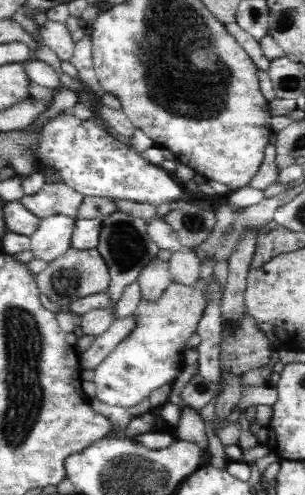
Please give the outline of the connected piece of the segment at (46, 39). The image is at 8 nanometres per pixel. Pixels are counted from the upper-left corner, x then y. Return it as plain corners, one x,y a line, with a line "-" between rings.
48,17
42,25
36,25
34,31
24,29
34,43
46,45
46,49
57,53
62,62
67,61
72,53
74,43
71,40
71,31
67,23
61,23

